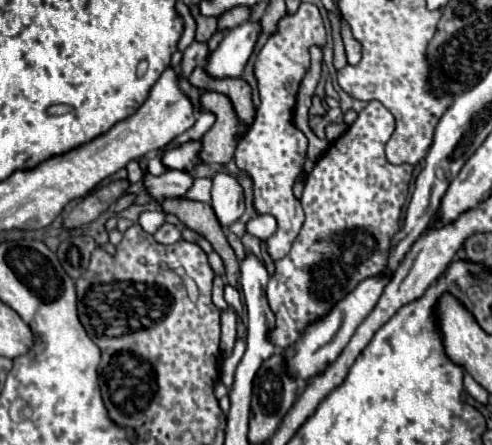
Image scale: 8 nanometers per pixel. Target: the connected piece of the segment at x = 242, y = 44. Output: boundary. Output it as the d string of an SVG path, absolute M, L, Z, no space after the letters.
M245 21L235 29L229 29L215 51L207 55L207 75L215 79L239 77L245 63L249 61L255 41L259 35L259 25Z

